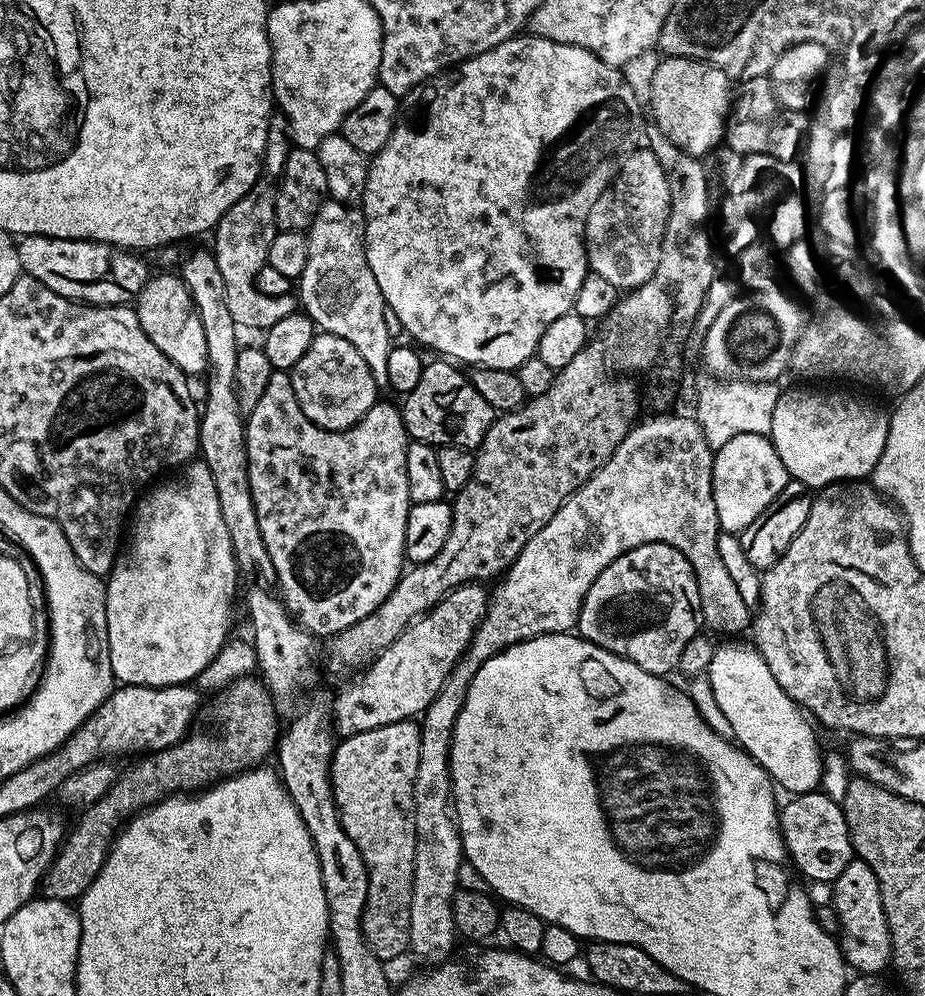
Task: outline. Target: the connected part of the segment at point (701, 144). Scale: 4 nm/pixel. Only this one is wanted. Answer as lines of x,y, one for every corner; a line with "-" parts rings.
670,56
661,61
652,76
651,119
652,116
656,119
655,127
663,132
666,138
670,138
674,146
678,146
683,152
689,152
691,156
707,157
707,152
718,147
725,139
730,109
734,103
733,85
723,70
709,64
707,60
691,60
689,56

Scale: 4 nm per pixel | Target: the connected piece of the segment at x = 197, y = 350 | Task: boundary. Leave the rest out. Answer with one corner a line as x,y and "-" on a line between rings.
168,270
149,275
146,286
134,301
134,307
142,330
146,330
146,338
150,338
150,342
154,342
154,346
158,346
158,350
162,350
162,354
166,354
166,358
178,366
178,370
182,370
189,378
195,378
199,372
207,373
206,334
202,334
202,322
196,313
192,296
179,275

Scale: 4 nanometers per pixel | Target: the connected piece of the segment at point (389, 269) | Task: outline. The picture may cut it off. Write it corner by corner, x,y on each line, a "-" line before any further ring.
517,34
494,46
494,50
472,56
419,84
403,97
396,127
386,146
371,157
368,165
362,197
364,249
374,282
378,282
378,290
382,290
384,295
387,311
394,320
396,315
397,322
417,340
417,345
425,344
441,357
461,365
514,370
526,362
526,358
536,355
542,330
550,326
554,318
562,318
562,314
573,311
572,303
578,294
578,286
582,286
582,278
586,278
590,271
588,251
584,249
584,227
590,210
600,195
608,191
608,185
624,165
624,159
641,147
646,136
645,109
644,112
640,109
640,100
624,74
585,48
550,42
531,34

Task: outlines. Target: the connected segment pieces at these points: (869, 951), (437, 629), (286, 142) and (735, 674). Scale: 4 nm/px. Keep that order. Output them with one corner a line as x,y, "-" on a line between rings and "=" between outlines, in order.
854,858
846,866
846,870
842,870
842,874
831,881
830,888
830,903
837,912
839,924
838,943
849,969
860,974
883,973
883,968
887,969
892,962
892,935
888,919
882,910
882,894
878,890
878,878
874,878
874,870
870,870
866,862
=
483,583
459,584
433,608
413,620
409,628
398,634
398,638
363,669
364,677
357,684
342,689
336,701
331,701
335,735
343,738
362,734
362,730
390,726
390,722
410,720
424,713
472,641
476,627
488,609
489,595
489,589
=
273,115
268,126
268,137
264,147
264,163
262,175
256,185
247,192
226,214
216,223
214,237
216,248
214,255
218,262
218,271
222,274
222,286
226,286
226,310
230,310
230,318
234,318
237,329
260,328
267,330
291,312
297,311
298,300
295,295
271,296
262,294
254,283
254,263
252,264
252,248
240,236
264,236
271,238
276,235
276,191
278,181
284,175
286,158
291,154
294,145
285,117
=
728,638
717,643
706,673
718,707
726,714
728,732
788,794
817,791
822,784
824,762
816,732
808,725
809,717
774,682
774,674
770,674
770,666
766,666
766,658
762,658
755,643
745,640

